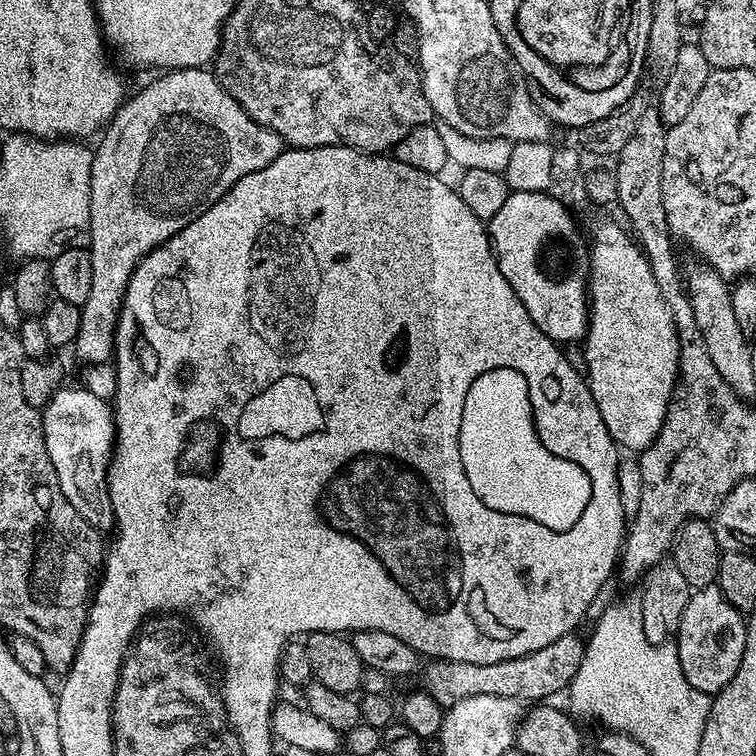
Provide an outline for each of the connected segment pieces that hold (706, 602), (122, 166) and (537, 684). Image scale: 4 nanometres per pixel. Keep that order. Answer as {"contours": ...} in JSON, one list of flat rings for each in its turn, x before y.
{"contours":[[[720,588,695,589,688,597,686,610,682,610,680,629,674,637,674,647,682,662,682,674,686,674,686,682,690,682,694,690,709,694,723,690,730,678,738,674,738,666,746,650,747,633,745,613,732,606]],[[207,67,173,68,157,76,160,77,150,81,137,96,132,97,131,95,120,105,119,111,112,117,108,127,103,129,102,135,99,137,99,140,101,139,100,145,95,145,94,148,92,169,90,170,90,238,86,245,90,254,90,270,94,270,94,278,92,278,90,294,86,297,86,302,80,305,82,326,78,326,74,345,77,358,85,360,85,365,88,366,107,364,113,359,116,351,116,327,124,305,126,286,130,282,138,262,142,262,142,258,146,258,146,254,150,254,158,246,162,246,171,236,178,234,178,230,190,226,190,222,194,222,194,218,198,218,206,210,210,210,210,206,214,206,214,202,218,202,218,198,222,198,222,194,231,190,234,182,246,178,246,174,254,174,258,170,270,166,270,162,274,162,274,158,278,158,286,148,281,136,274,134,274,130,266,130,266,126,254,122,254,118,250,118,250,114,246,114,246,110,242,110,242,106,238,106,236,99,216,80,215,71,209,70]],[[569,634,558,638,558,642,550,642,550,646,542,646,542,650,534,650,534,654,526,654,522,658,514,658,506,662,454,662,453,660,437,660,425,663,423,691,440,704,442,709,453,708,462,698,478,698,478,694,490,694,498,698,510,698,521,702,544,702,548,696,556,696,567,689,568,684,578,674,578,666,582,666,582,658,586,647,579,635]]]}

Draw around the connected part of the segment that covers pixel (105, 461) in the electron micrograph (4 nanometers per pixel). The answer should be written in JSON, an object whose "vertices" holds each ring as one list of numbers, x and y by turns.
{"vertices":[[62,386,42,409,46,454,54,462,54,474,58,474,58,486,66,494,66,502,101,530,111,529,112,503,108,497,108,467,114,459,116,446,116,418,111,403,82,386]]}

